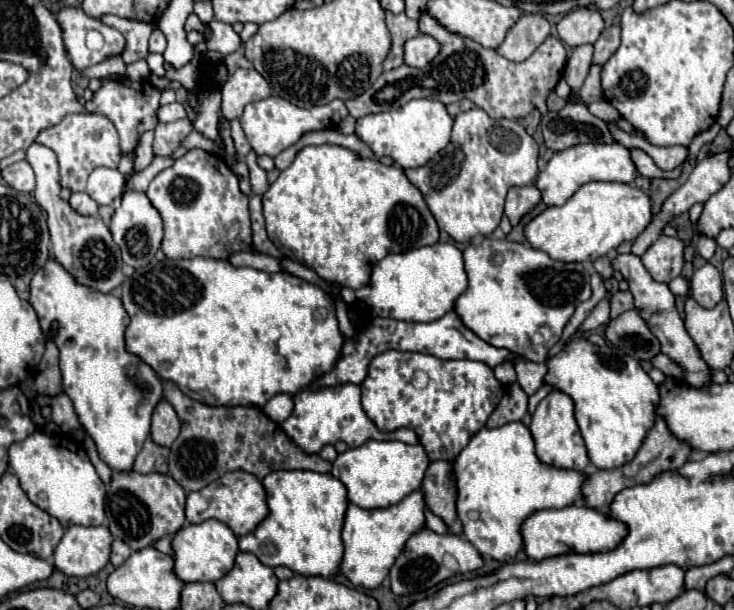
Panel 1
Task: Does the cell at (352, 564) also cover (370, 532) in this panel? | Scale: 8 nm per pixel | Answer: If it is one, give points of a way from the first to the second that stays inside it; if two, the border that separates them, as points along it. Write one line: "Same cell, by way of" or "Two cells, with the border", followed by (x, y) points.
Same cell, by way of (353, 547)

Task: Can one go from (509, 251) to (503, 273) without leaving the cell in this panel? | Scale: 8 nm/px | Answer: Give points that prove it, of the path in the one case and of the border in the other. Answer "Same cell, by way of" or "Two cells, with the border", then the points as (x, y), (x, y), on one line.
Same cell, by way of (509, 262)

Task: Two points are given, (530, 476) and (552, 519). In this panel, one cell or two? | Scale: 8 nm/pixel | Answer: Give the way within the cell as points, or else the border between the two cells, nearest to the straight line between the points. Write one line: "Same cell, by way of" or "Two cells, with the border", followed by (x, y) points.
Two cells, with the border (523, 552), (522, 525), (531, 514), (539, 510), (566, 508), (571, 506), (571, 504), (583, 502)

